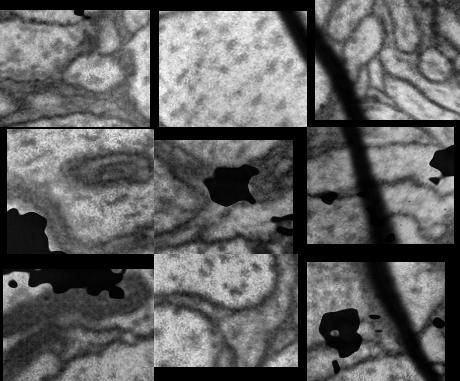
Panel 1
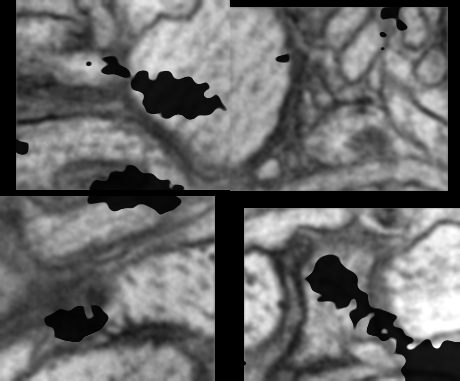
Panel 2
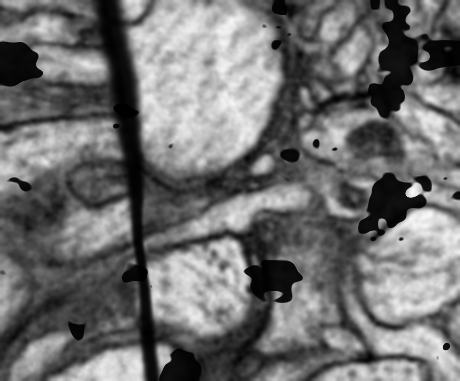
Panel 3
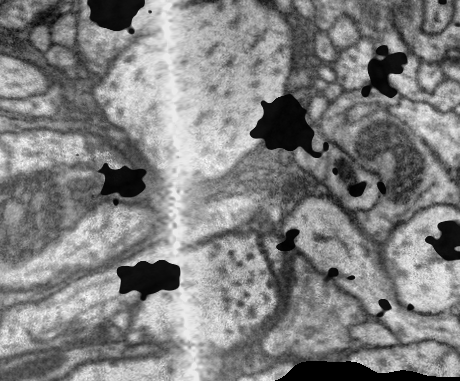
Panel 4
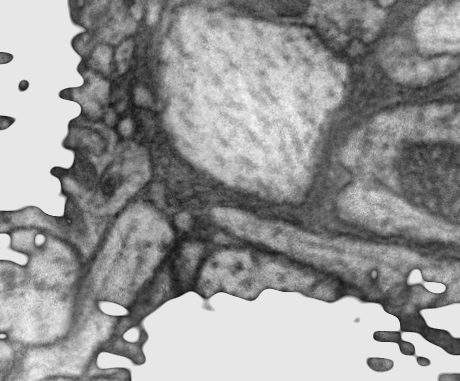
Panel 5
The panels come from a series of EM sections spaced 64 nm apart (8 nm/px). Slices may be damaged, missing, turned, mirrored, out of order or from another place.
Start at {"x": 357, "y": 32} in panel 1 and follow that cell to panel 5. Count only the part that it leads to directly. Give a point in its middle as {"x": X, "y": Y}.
{"x": 90, "y": 94}

